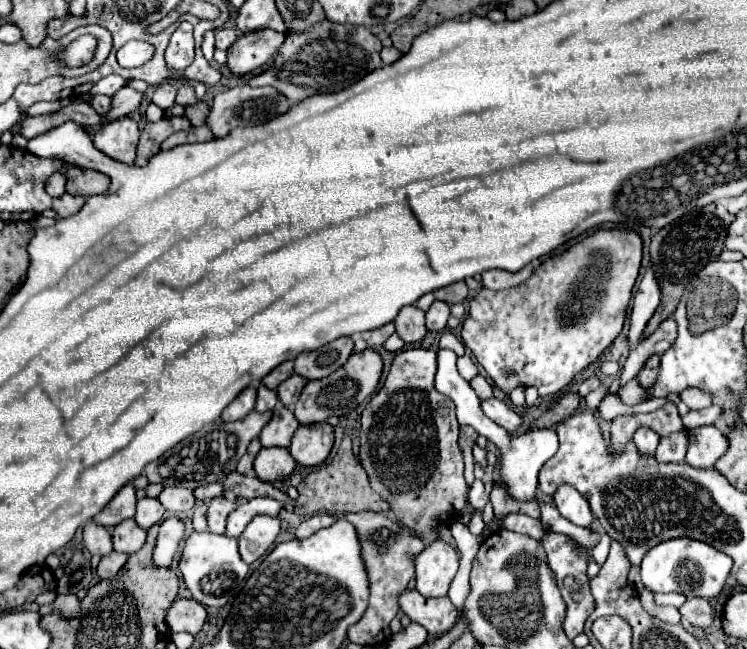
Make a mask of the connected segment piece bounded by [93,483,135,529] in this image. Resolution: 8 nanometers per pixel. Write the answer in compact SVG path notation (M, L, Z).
M127 483L125 487L119 489L119 493L109 501L105 511L95 515L95 523L103 525L107 529L115 527L123 519L131 519L135 515L135 487L133 483Z

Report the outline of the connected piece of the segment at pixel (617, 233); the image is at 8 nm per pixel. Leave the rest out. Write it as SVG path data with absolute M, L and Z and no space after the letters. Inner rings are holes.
M597 229L565 253L545 259L519 287L505 291L483 287L469 301L469 315L463 321L461 337L477 363L505 393L511 393L517 385L535 385L541 397L559 393L573 375L593 363L621 333L641 257L643 241L639 233L629 229Z

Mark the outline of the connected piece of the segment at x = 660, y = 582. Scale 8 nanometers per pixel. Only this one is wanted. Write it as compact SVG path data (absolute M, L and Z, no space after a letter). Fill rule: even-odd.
M677 537L667 539L663 543L657 543L653 549L649 549L641 561L641 577L649 591L657 593L683 593L685 597L715 597L721 593L725 579L731 571L731 557L717 551L709 543L689 539L689 537Z

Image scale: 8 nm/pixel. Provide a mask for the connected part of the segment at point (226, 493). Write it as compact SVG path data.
M229 473L223 481L223 493L211 499L211 505L207 511L209 531L223 535L227 515L233 509L237 509L239 503L247 503L253 495L265 495L263 489L277 489L277 487L273 487L273 483L265 483L257 479L255 475Z

